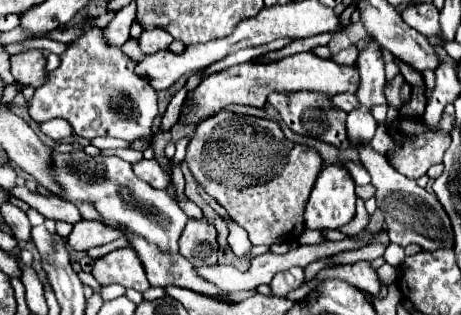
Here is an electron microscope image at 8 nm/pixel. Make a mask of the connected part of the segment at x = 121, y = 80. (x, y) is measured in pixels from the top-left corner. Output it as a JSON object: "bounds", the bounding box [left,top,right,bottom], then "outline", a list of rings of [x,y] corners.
{"bounds":[28,28,158,142],"outline":[[[86,28],[84,36],[78,38],[76,42],[72,42],[60,58],[62,58],[60,68],[56,68],[54,72],[48,74],[48,82],[44,86],[40,86],[34,94],[34,98],[30,100],[28,110],[36,122],[62,118],[62,120],[70,122],[70,126],[74,126],[74,134],[88,138],[88,140],[92,140],[96,136],[112,136],[112,138],[122,138],[128,142],[154,138],[152,120],[158,114],[156,90],[146,82],[146,78],[134,74],[136,62],[126,58],[120,48],[106,46],[100,28]]]}

